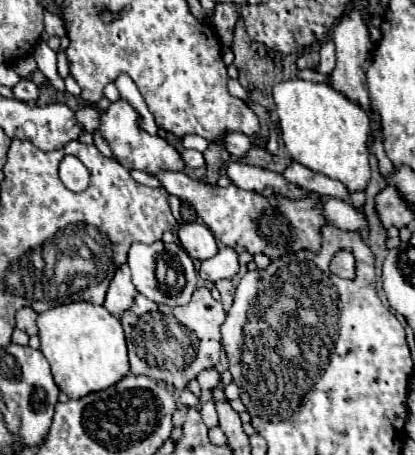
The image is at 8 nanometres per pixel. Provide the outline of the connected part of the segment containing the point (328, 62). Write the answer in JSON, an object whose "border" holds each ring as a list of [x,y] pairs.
{"border":[[[326,40],[321,46],[321,60],[319,60],[319,66],[315,68],[317,72],[321,74],[330,74],[336,65],[336,48],[332,40]]]}

